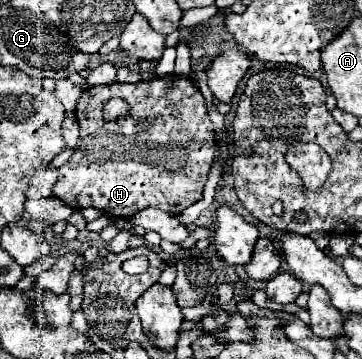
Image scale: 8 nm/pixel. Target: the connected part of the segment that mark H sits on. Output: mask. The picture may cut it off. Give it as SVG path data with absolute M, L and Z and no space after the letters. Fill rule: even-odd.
M171 73L137 83L111 83L89 87L83 91L75 115L81 127L81 143L69 163L59 169L59 179L53 187L53 197L61 199L73 209L97 207L111 217L131 217L147 207L157 207L171 215L179 215L183 209L203 199L203 185L213 165L215 137L213 123L207 115L205 99L189 75L185 77ZM109 99L127 101L127 115L123 115L121 119L105 121L103 105Z

